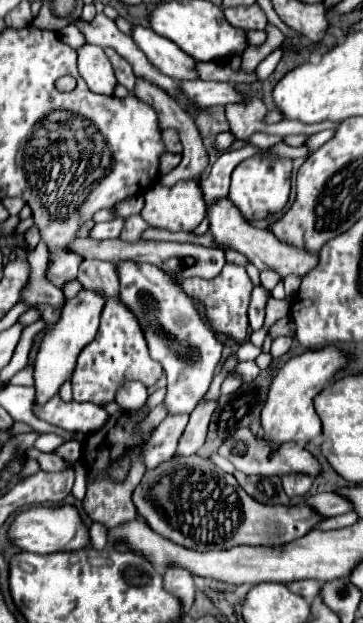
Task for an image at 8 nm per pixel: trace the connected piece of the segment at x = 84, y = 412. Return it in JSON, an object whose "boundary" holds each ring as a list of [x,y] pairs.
{"boundary":[[[55,394],[49,404],[33,404],[33,414],[63,430],[85,434],[101,428],[109,418],[109,414],[103,408],[95,408],[95,404],[79,404],[75,400],[63,402],[59,394]]]}

